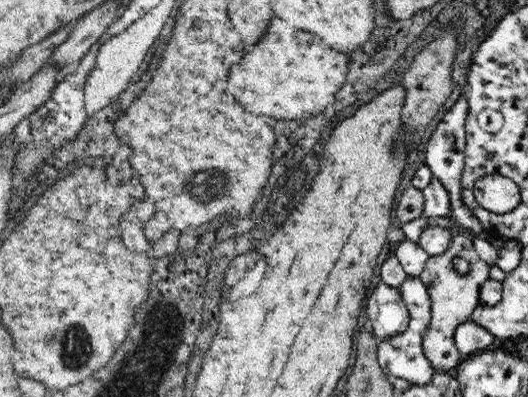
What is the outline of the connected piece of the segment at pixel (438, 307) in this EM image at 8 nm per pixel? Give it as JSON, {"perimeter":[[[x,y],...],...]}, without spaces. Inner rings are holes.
{"perimeter":[[[452,218],[449,232],[451,232],[452,243],[449,245],[449,249],[440,256],[430,256],[419,277],[430,295],[432,309],[430,323],[423,334],[423,352],[437,372],[454,372],[455,367],[464,359],[455,346],[454,333],[458,325],[470,319],[473,309],[481,305],[479,291],[481,291],[481,285],[490,278],[490,266],[479,257],[478,251],[470,243],[470,236],[455,233],[455,221]],[[455,257],[463,257],[469,263],[470,271],[468,273],[461,275],[455,270],[453,266]]]}

